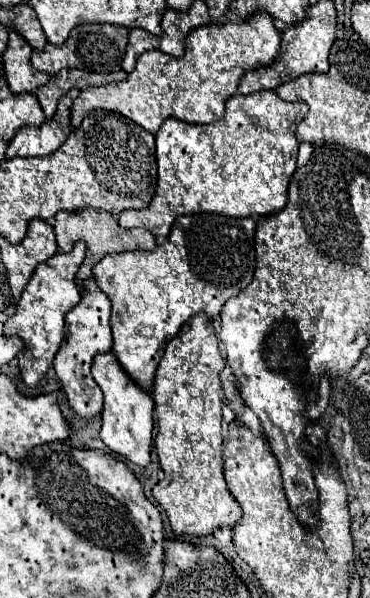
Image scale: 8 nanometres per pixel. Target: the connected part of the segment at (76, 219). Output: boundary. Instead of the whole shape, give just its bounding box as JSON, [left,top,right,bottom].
[53,209,157,291]

